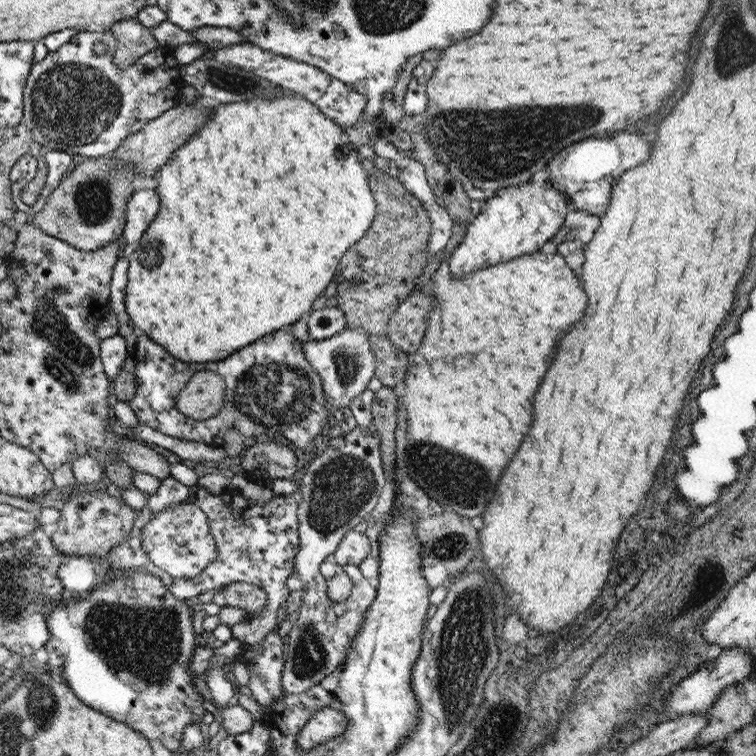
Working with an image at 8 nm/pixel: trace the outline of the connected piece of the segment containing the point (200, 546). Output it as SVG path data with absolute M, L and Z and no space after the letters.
M176 504L158 511L142 527L141 547L149 560L173 580L198 577L218 555L206 513L194 504Z

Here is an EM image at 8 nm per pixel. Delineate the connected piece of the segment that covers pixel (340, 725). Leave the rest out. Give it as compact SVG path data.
M324 707L320 709L302 728L302 732L295 737L298 749L312 749L320 746L320 743L328 741L330 737L342 734L348 727L348 718L344 713L334 708Z

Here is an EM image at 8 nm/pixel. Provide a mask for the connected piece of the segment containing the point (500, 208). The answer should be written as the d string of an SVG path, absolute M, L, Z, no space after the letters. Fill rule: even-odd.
M542 167L530 180L490 193L482 201L481 211L473 215L466 227L464 240L448 259L452 277L464 277L522 254L538 251L556 235L570 210L570 197L548 181L548 167Z

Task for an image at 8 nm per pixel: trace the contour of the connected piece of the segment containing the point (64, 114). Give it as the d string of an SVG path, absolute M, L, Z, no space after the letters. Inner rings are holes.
M80 30L78 34L75 34L68 42L60 46L58 50L50 51L44 59L40 59L40 62L33 65L30 74L28 74L27 84L23 91L23 127L29 130L30 136L39 146L41 145L43 147L43 151L58 150L71 154L72 156L78 154L78 156L89 156L90 158L113 154L116 148L119 147L119 144L124 141L124 138L138 132L146 123L150 122L152 119L158 118L179 102L178 96L186 84L180 80L180 64L178 64L174 58L172 52L173 47L158 47L156 50L150 51L138 58L131 69L120 70L120 68L116 66L116 62L114 62L114 57L116 57L116 44L118 44L118 42L116 42L116 38L114 38L114 34L112 34L110 30L105 30L104 32ZM96 42L100 42L100 44L106 46L106 52L104 52L104 54L96 55L96 53L94 53L94 44L96 44Z

